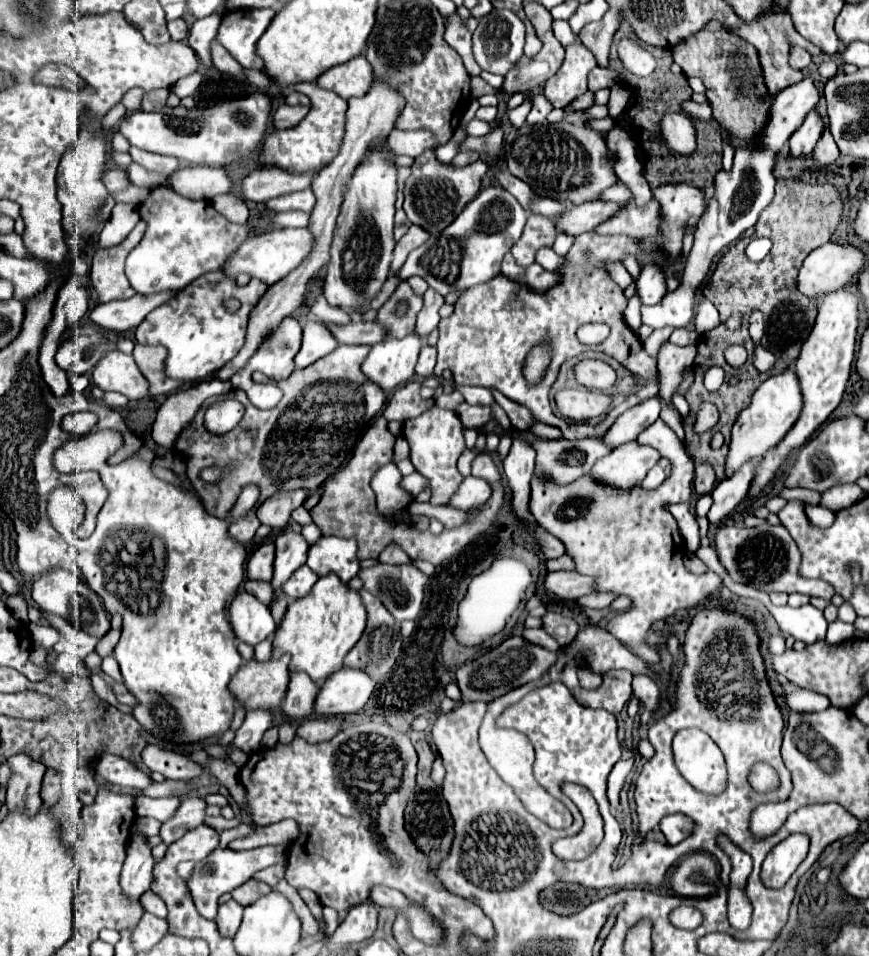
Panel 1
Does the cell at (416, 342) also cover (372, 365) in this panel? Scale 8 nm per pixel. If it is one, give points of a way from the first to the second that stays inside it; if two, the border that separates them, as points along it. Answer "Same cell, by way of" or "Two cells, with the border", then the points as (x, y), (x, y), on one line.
Same cell, by way of (377, 360)

